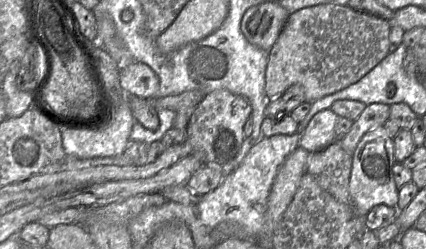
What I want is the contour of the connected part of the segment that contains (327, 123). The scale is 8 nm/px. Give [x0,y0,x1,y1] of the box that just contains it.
[299,108,338,153]

